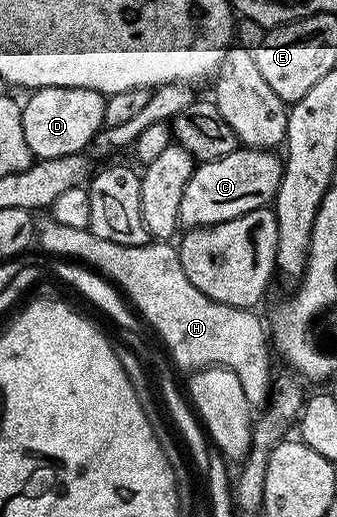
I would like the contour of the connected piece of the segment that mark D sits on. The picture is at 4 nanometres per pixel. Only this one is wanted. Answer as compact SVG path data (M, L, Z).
M47 86L33 90L22 102L22 132L33 159L57 158L87 151L94 136L104 129L105 95L90 88Z

